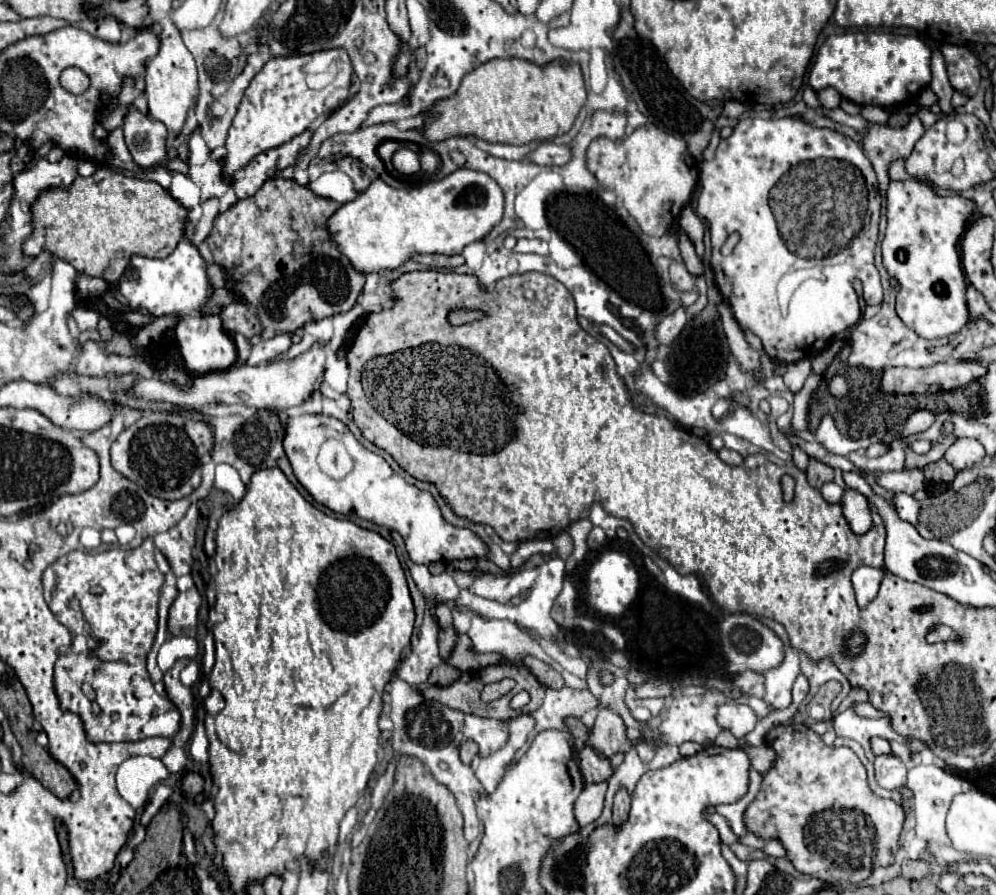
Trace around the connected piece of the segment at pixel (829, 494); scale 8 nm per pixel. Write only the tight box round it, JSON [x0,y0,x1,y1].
[820,482,842,504]

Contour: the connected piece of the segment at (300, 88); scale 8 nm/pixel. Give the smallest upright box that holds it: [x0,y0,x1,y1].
[222,48,352,180]

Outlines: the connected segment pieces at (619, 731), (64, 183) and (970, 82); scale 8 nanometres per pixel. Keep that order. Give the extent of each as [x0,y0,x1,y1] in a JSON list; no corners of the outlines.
[[588,708,632,756],[16,156,76,210],[942,44,980,98]]

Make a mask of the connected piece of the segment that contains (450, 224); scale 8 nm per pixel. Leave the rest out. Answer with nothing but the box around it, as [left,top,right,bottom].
[328,168,504,274]

